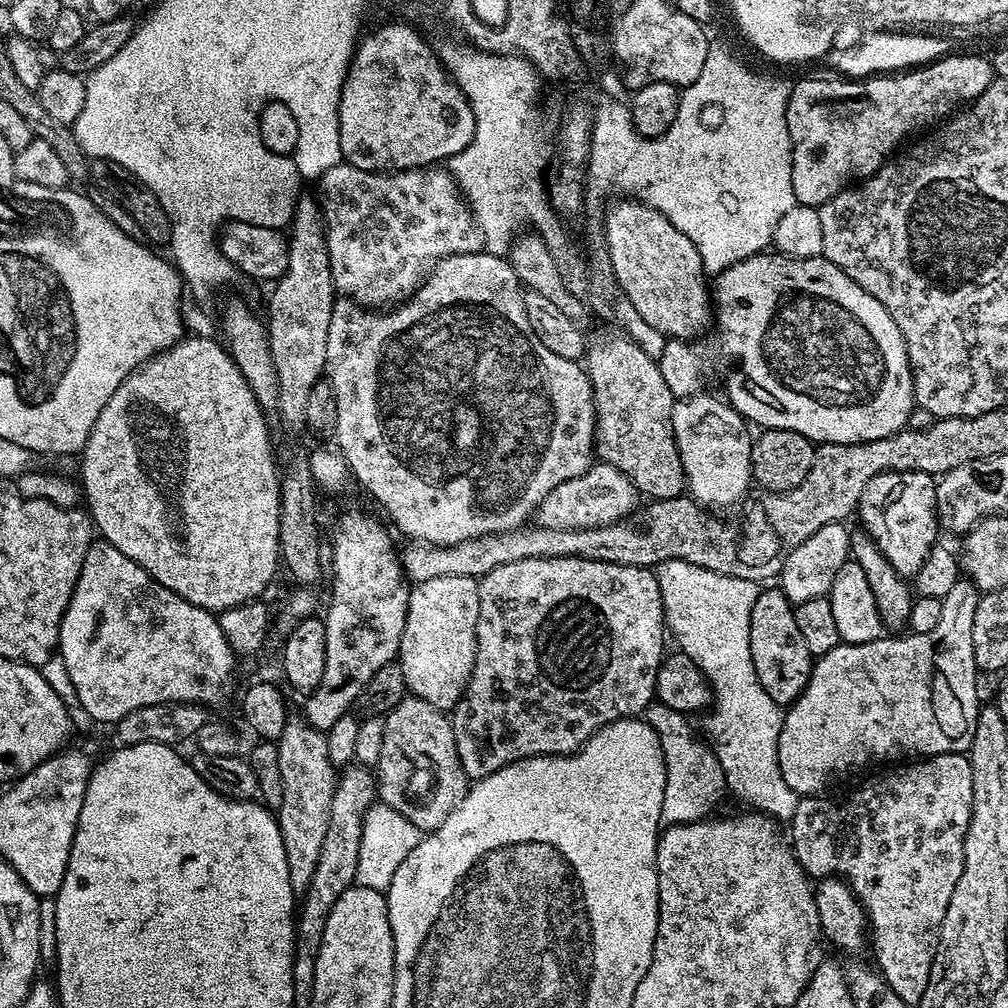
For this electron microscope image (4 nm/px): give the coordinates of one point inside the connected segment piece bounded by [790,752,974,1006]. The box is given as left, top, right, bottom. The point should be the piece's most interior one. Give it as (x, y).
(898, 841)

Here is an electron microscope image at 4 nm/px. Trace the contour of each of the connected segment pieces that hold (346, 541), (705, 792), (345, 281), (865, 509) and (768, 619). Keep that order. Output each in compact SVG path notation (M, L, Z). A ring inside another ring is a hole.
M344 512L340 516L340 521L336 524L336 533L332 536L332 564L330 560L330 576L332 572L332 605L328 608L328 616L324 620L324 629L326 630L326 670L322 670L322 682L318 682L316 691L307 697L308 700L304 704L303 715L313 728L326 730L330 726L334 726L334 722L338 722L338 718L349 715L353 711L358 694L366 686L366 682L370 682L370 678L374 678L374 674L378 674L378 670L382 670L382 666L393 663L397 659L400 650L400 639L402 638L402 630L406 626L406 614L408 613L408 594L410 591L409 581L404 574L404 565L401 557L392 549L392 540L388 537L388 532L375 520L372 516L367 516L364 512Z
M653 701L645 708L644 719L660 735L664 760L667 762L666 793L663 794L661 821L668 826L690 824L705 819L716 802L725 795L727 784L724 771L711 747L694 736L683 713Z
M343 162L333 163L323 169L324 177L320 180L319 199L322 201L322 211L324 213L324 223L326 225L326 235L328 238L328 257L330 258L330 270L332 271L332 285L341 297L351 298L365 306L384 306L388 296L384 292L389 292L392 296L403 297L411 293L419 285L426 275L426 269L441 260L443 256L453 256L454 254L470 254L479 252L484 248L484 239L480 233L480 228L476 225L476 220L472 217L472 211L468 209L468 202L464 199L461 185L456 185L456 180L448 172L443 172L443 167L432 166L427 170L409 170L407 172L367 172L358 170L353 164Z
M883 472L870 478L860 495L859 523L886 562L903 578L916 577L922 562L926 562L926 554L937 543L936 485L937 481L926 472Z
M778 586L765 587L750 612L750 658L762 682L762 690L781 706L790 706L806 690L812 677L814 658L806 650L806 641L794 622L794 606ZM772 587L772 588L768 588Z

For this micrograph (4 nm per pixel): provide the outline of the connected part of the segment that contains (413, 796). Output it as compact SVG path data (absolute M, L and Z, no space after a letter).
M405 695L394 710L384 716L386 734L382 734L382 754L374 766L379 803L405 816L417 833L436 831L464 801L470 781L454 746L452 721L428 702Z

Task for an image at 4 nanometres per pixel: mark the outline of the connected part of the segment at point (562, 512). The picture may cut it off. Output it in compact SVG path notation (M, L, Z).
M593 463L586 474L578 474L578 478L570 478L556 486L536 508L535 523L542 528L558 530L590 530L602 528L624 520L637 511L642 504L642 493L634 482L622 470L613 464Z

